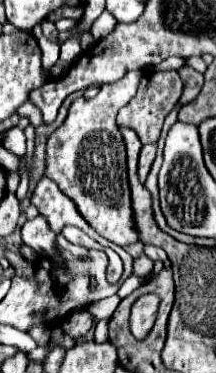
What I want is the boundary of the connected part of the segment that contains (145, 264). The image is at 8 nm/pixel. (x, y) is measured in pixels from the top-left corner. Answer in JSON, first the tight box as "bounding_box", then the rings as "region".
{"bounding_box":[132,255,152,277],"region":[[[140,255],[136,261],[134,261],[134,269],[132,269],[132,275],[138,275],[138,277],[142,277],[142,275],[146,275],[150,269],[152,269],[152,261],[146,257],[146,255]]]}

